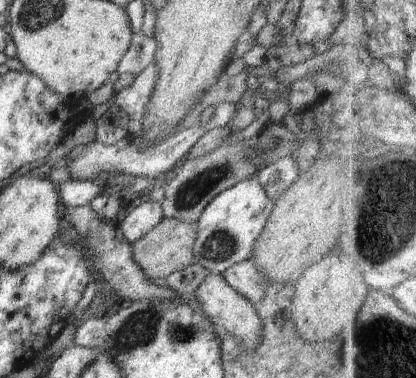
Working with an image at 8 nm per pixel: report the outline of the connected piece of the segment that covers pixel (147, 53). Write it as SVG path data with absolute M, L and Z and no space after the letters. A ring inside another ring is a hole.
M142 31L134 33L130 47L120 60L117 71L138 75L154 61L157 43L153 36L144 36Z

